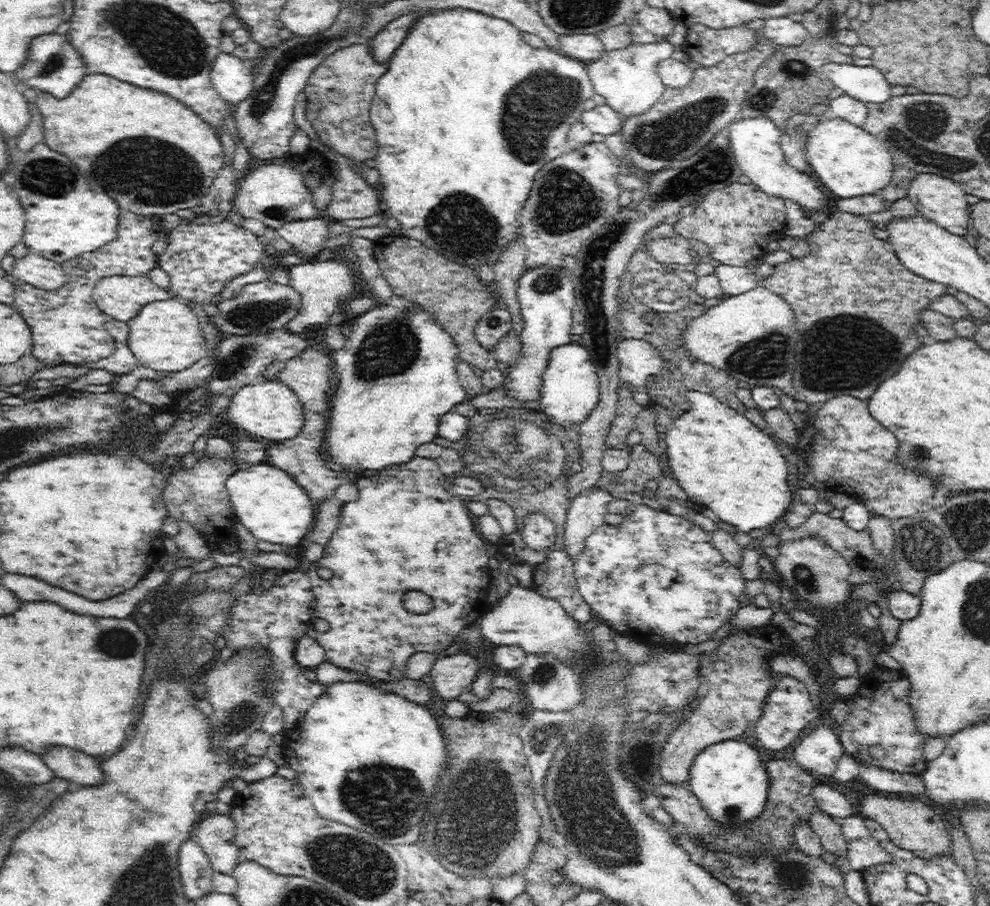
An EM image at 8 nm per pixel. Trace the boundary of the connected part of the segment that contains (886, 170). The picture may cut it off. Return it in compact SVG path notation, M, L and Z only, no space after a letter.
M829 116L813 125L805 149L807 161L820 181L839 198L880 193L894 174L893 158L888 149L863 127L837 117Z

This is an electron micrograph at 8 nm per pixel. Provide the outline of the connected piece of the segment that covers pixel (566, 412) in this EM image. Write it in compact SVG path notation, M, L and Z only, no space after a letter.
M570 342L550 352L542 374L539 408L560 428L575 428L584 422L599 401L599 380L585 346Z

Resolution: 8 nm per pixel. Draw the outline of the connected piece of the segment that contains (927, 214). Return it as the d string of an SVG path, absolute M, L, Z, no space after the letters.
M928 173L919 175L907 191L907 196L917 208L917 214L942 228L948 226L962 226L967 228L971 224L970 205L964 196L966 192L963 186L954 181Z

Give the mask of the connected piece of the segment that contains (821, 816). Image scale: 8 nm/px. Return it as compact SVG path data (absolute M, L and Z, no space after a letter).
M821 810L811 813L809 825L812 830L820 837L823 849L837 858L847 856L847 842L841 833L840 822L828 816Z

